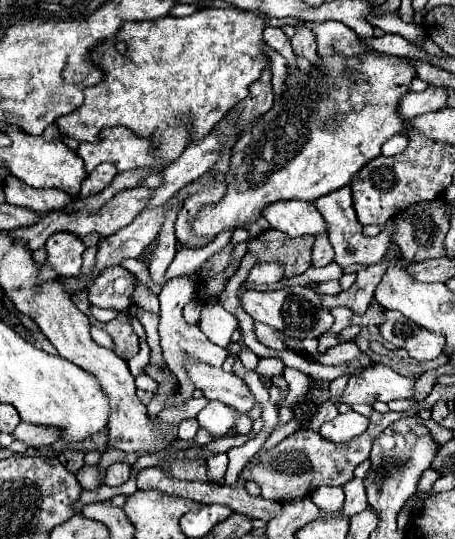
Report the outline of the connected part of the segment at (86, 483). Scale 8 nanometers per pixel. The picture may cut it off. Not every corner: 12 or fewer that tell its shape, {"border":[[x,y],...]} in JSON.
{"border":[[85,464],[77,470],[83,490],[101,486],[101,470],[97,464]]}

